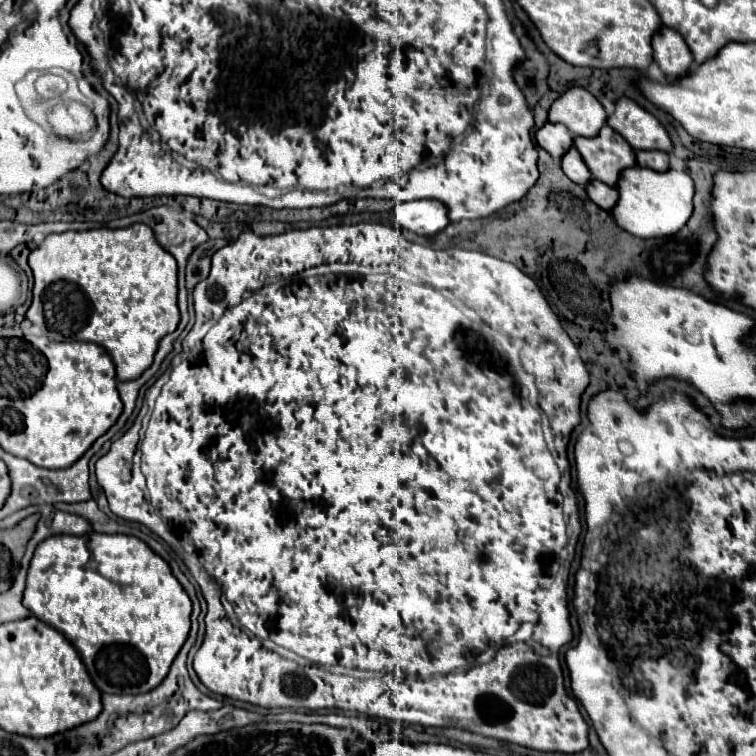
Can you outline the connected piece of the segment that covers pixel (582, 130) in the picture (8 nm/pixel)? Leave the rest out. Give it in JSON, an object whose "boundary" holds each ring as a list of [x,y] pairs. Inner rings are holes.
{"boundary":[[[572,87],[552,103],[548,121],[566,125],[574,137],[596,137],[606,123],[606,111],[592,93]]]}

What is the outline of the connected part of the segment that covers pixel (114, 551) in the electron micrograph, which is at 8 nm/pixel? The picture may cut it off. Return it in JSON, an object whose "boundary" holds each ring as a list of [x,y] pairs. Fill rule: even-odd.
{"boundary":[[[88,533],[88,535],[56,535],[56,537],[48,537],[44,543],[40,543],[34,551],[30,569],[28,569],[28,581],[26,581],[26,591],[24,591],[24,607],[32,611],[34,617],[38,617],[40,621],[46,621],[50,627],[58,629],[60,633],[66,635],[66,639],[76,647],[76,651],[80,653],[94,685],[102,691],[102,693],[120,693],[120,695],[136,695],[136,693],[148,693],[152,691],[156,685],[160,685],[160,681],[168,675],[170,665],[176,657],[176,653],[180,651],[182,643],[188,637],[190,631],[190,615],[192,615],[192,601],[188,597],[188,593],[184,591],[184,587],[178,583],[178,579],[172,575],[170,565],[156,555],[144,541],[132,537],[132,535],[106,535],[106,533]]]}

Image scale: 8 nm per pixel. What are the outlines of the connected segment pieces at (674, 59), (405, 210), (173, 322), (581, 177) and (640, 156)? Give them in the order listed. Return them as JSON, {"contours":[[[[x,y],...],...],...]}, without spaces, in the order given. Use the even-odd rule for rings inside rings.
{"contours":[[[[662,25],[654,33],[652,49],[654,49],[654,61],[668,77],[680,77],[680,73],[688,73],[688,69],[692,67],[690,49],[682,41],[682,35],[672,27]]],[[[432,199],[398,203],[394,207],[394,215],[402,229],[410,229],[418,235],[434,235],[450,225],[446,205]]],[[[144,223],[124,229],[52,233],[30,253],[28,263],[34,273],[34,289],[26,319],[38,325],[50,341],[90,341],[104,347],[116,365],[118,381],[138,379],[152,365],[160,339],[178,327],[176,259],[158,245]]],[[[570,147],[570,151],[562,157],[562,171],[568,179],[572,179],[574,183],[582,183],[586,185],[590,181],[590,173],[588,167],[584,165],[580,153],[576,147]]],[[[636,151],[636,161],[640,167],[648,167],[654,171],[666,171],[668,169],[668,153]]]]}

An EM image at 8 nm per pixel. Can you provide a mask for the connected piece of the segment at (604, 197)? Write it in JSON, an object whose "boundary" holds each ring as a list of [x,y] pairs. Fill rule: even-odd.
{"boundary":[[[592,179],[592,181],[586,185],[586,193],[588,193],[588,197],[590,197],[600,209],[604,209],[604,211],[610,211],[612,205],[616,205],[616,201],[618,201],[616,189],[610,187],[610,185],[604,185],[602,181],[596,181],[596,179]]]}

